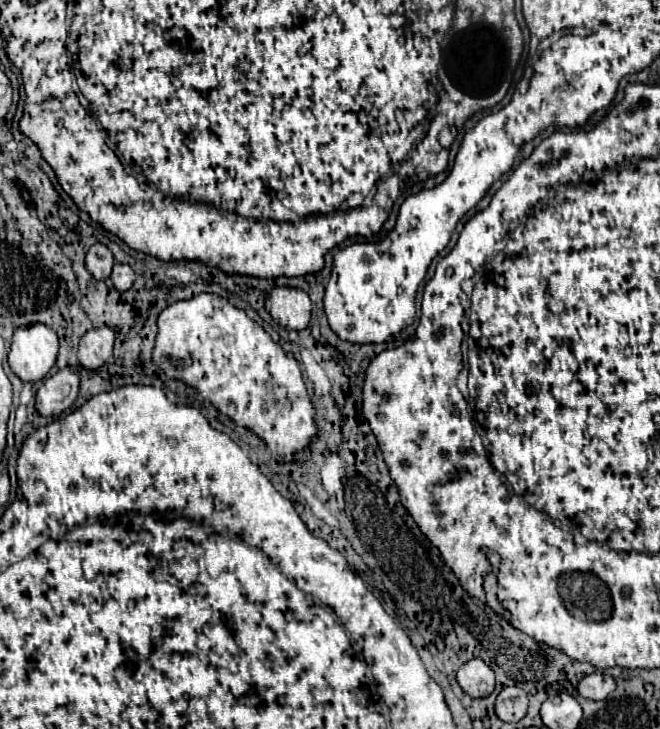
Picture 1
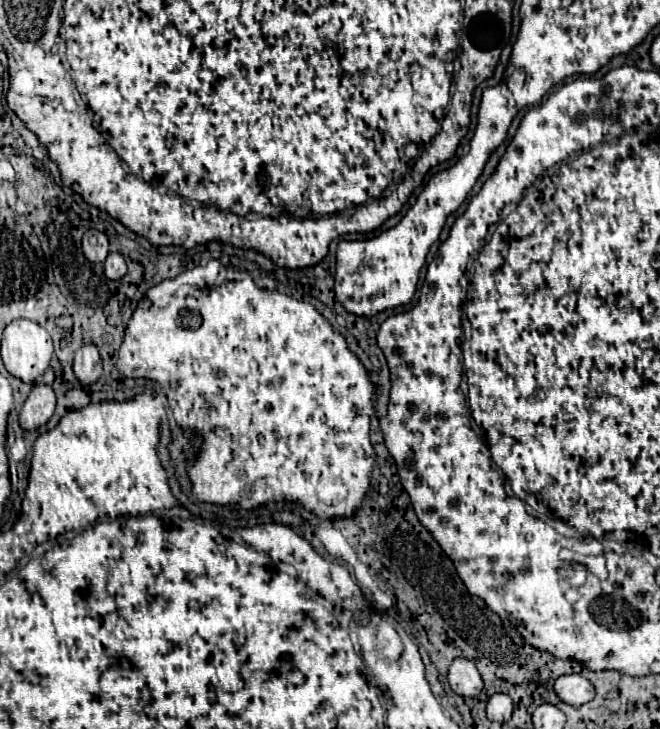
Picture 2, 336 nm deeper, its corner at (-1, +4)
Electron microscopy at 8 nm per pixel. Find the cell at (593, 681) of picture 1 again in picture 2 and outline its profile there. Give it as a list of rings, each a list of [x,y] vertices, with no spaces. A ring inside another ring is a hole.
[[[562,675],[554,683],[554,693],[568,705],[584,705],[594,697],[594,687],[582,675]]]

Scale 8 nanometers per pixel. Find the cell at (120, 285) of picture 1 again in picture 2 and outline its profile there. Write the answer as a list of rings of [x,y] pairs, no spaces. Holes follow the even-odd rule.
[[[108,253],[108,259],[104,261],[104,275],[108,279],[122,279],[126,275],[126,261],[120,253]]]

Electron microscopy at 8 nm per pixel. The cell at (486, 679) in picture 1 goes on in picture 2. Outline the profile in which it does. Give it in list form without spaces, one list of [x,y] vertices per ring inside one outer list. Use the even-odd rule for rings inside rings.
[[[454,659],[448,669],[448,683],[456,695],[476,697],[482,691],[482,679],[476,665],[468,659]]]

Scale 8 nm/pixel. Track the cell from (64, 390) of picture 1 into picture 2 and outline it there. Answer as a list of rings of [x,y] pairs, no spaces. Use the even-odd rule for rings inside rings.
[[[34,385],[32,393],[28,395],[22,411],[20,411],[20,427],[26,431],[34,431],[48,423],[56,407],[56,397],[52,387],[48,385]]]

